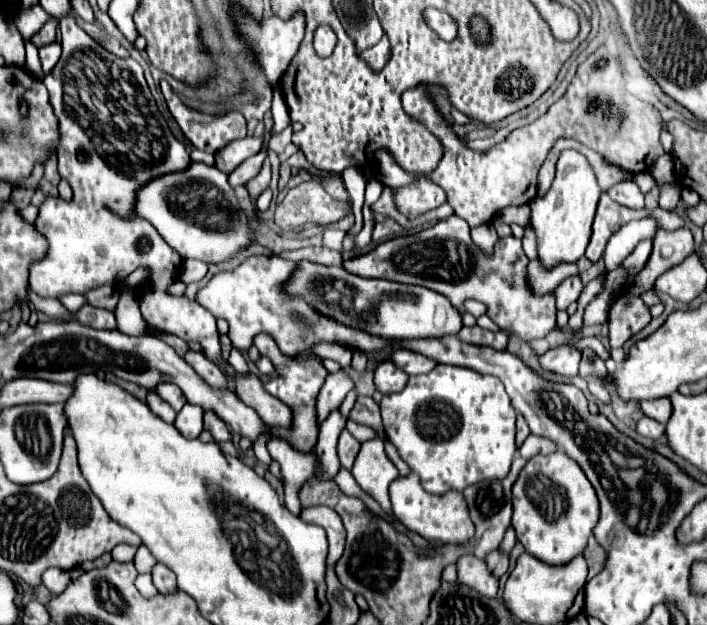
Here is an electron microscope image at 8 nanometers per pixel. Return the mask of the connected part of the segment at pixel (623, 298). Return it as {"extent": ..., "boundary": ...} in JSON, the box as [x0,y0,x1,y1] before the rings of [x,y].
{"extent":[609,291,651,349],"boundary":[[[619,291],[615,303],[609,309],[609,339],[613,349],[621,349],[635,333],[639,333],[651,321],[649,307],[639,295]]]}

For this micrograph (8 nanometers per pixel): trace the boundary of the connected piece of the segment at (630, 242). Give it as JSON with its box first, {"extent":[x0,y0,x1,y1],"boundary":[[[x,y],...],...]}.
{"extent":[603,217,657,271],"boundary":[[[653,217],[649,219],[641,219],[641,221],[631,221],[625,227],[621,227],[609,241],[605,253],[603,253],[603,261],[605,261],[605,269],[613,271],[617,269],[617,265],[623,263],[623,259],[635,249],[635,245],[641,239],[653,239],[657,233],[657,221]]]}

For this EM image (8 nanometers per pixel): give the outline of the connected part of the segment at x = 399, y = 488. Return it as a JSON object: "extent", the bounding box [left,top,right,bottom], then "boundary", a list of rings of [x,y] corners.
{"extent":[391,473,475,547],"boundary":[[[411,473],[409,477],[397,477],[391,487],[391,505],[393,505],[393,515],[411,531],[419,533],[423,539],[433,541],[437,547],[443,545],[463,545],[469,539],[473,539],[475,535],[475,525],[469,519],[469,511],[467,511],[467,503],[463,493],[459,491],[447,491],[445,495],[431,495],[427,491],[423,491],[419,477],[415,473]]]}

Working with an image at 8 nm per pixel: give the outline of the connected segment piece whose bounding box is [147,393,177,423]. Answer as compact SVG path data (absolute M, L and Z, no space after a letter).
M147 393L147 405L149 405L149 409L155 413L155 415L159 415L165 423L173 423L175 421L175 411L157 395L157 393Z

